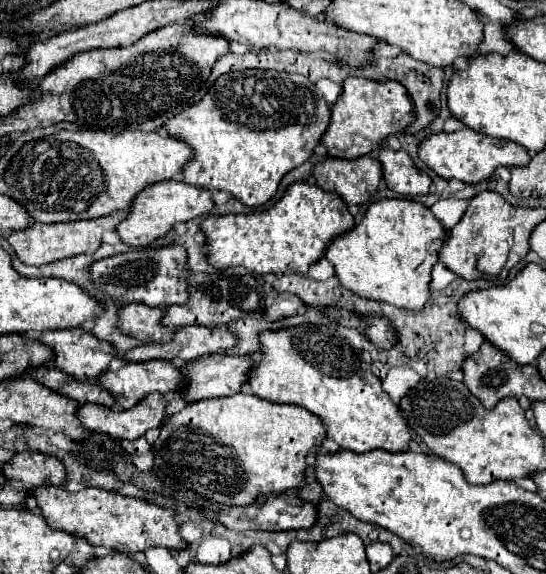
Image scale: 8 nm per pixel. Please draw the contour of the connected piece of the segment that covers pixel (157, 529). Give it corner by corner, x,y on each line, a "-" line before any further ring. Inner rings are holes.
53,485
37,487
29,495
37,499
37,505
43,511
43,517
51,529
77,535
87,543
91,543
93,547
107,547
111,551
133,555
149,547
183,549
187,545
179,535
179,525
173,521
175,513
171,509
147,503
145,499
123,497
115,491
93,489
93,487
69,493
63,487
53,487

